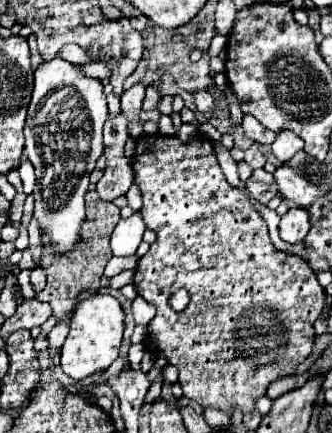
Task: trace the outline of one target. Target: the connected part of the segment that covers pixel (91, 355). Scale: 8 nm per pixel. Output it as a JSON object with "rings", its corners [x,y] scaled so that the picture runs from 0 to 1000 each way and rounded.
{"rings":[[[289,677],[283,686],[247,691],[211,737],[211,769],[181,806],[181,843],[199,866],[223,880],[247,880],[295,852],[325,852],[361,815],[361,788],[373,764],[373,718],[349,686],[325,677]]]}

